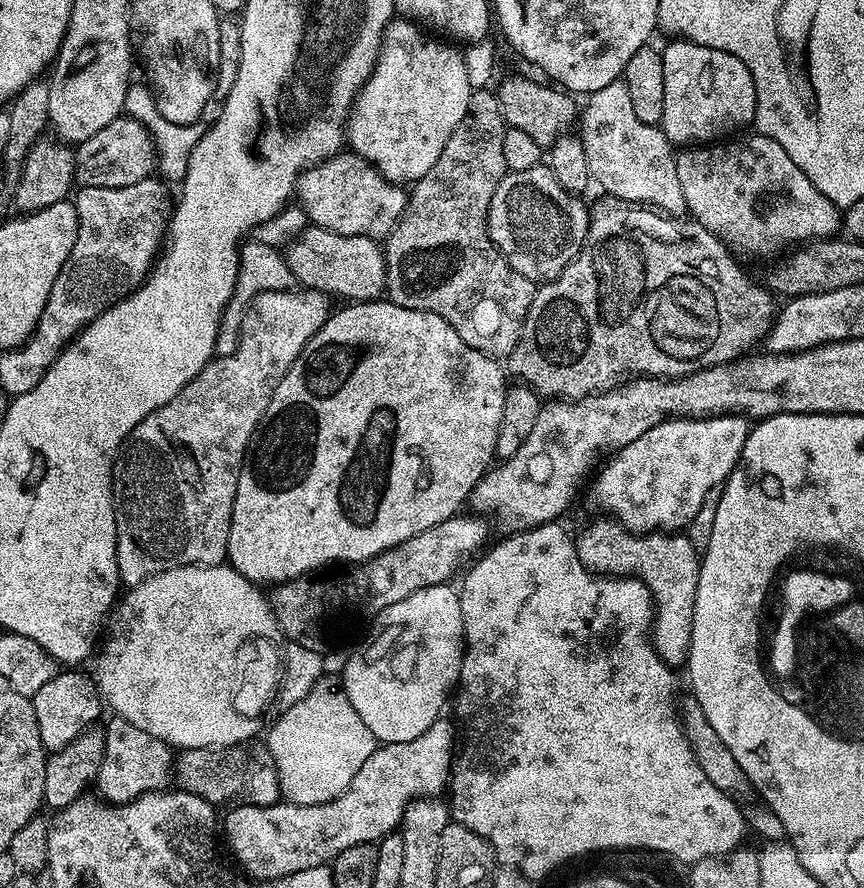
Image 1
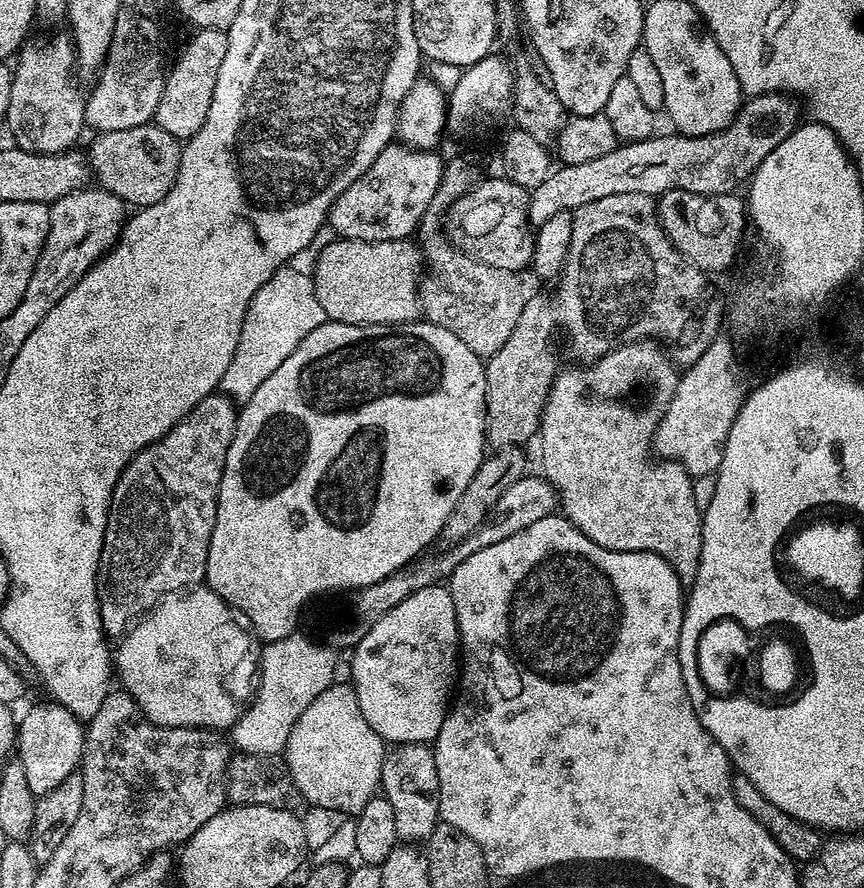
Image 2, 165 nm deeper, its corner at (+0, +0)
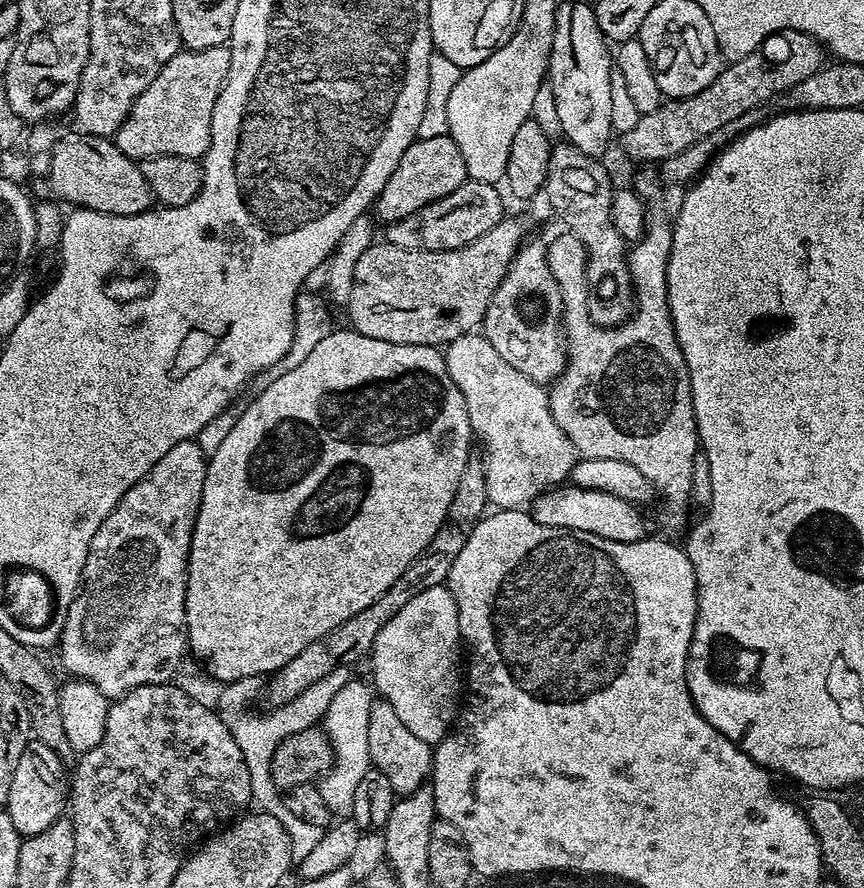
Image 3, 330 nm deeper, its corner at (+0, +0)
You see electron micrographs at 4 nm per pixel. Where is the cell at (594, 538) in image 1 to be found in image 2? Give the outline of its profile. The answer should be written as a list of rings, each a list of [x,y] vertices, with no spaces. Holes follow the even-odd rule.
[[[653,339],[637,340],[634,344],[616,348],[605,354],[600,360],[591,361],[587,366],[572,366],[572,369],[565,367],[552,383],[548,401],[544,404],[544,415],[540,419],[538,441],[540,440],[540,448],[544,451],[543,475],[556,488],[558,504],[565,520],[569,520],[575,528],[582,530],[582,534],[586,534],[586,538],[590,538],[590,542],[598,542],[598,546],[602,546],[606,550],[653,552],[666,558],[666,562],[670,562],[670,566],[678,574],[681,585],[690,586],[696,581],[696,575],[700,569],[702,526],[704,525],[704,517],[694,502],[694,486],[692,484],[694,477],[676,460],[661,459],[656,462],[660,464],[651,464],[648,461],[648,455],[651,457],[654,452],[652,439],[656,437],[656,431],[662,422],[664,411],[668,409],[668,403],[674,398],[680,377],[681,373],[671,355]]]

